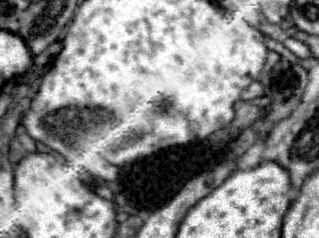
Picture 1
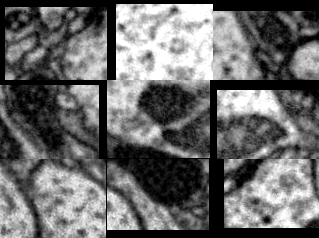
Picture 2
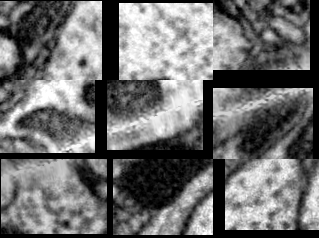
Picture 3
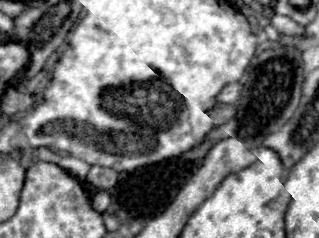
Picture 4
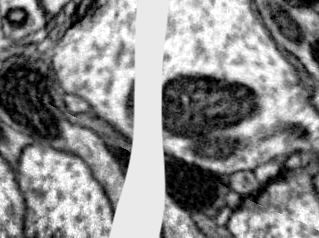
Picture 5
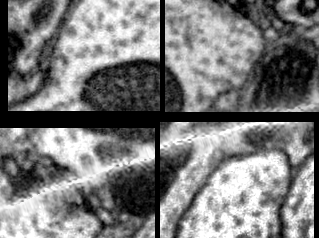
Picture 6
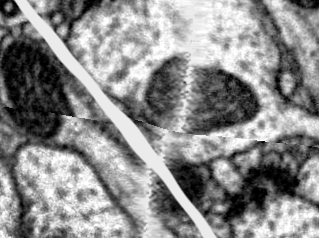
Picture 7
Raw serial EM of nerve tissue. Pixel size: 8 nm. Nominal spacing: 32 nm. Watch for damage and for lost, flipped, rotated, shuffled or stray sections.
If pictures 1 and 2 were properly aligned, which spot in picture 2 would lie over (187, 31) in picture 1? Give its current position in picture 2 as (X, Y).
(138, 31)

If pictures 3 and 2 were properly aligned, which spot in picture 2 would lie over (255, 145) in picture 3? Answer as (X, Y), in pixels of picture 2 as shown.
(51, 142)

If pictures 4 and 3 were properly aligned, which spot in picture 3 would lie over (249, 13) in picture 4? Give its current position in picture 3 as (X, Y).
(242, 17)

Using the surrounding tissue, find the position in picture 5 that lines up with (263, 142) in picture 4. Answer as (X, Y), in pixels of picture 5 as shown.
(36, 141)

